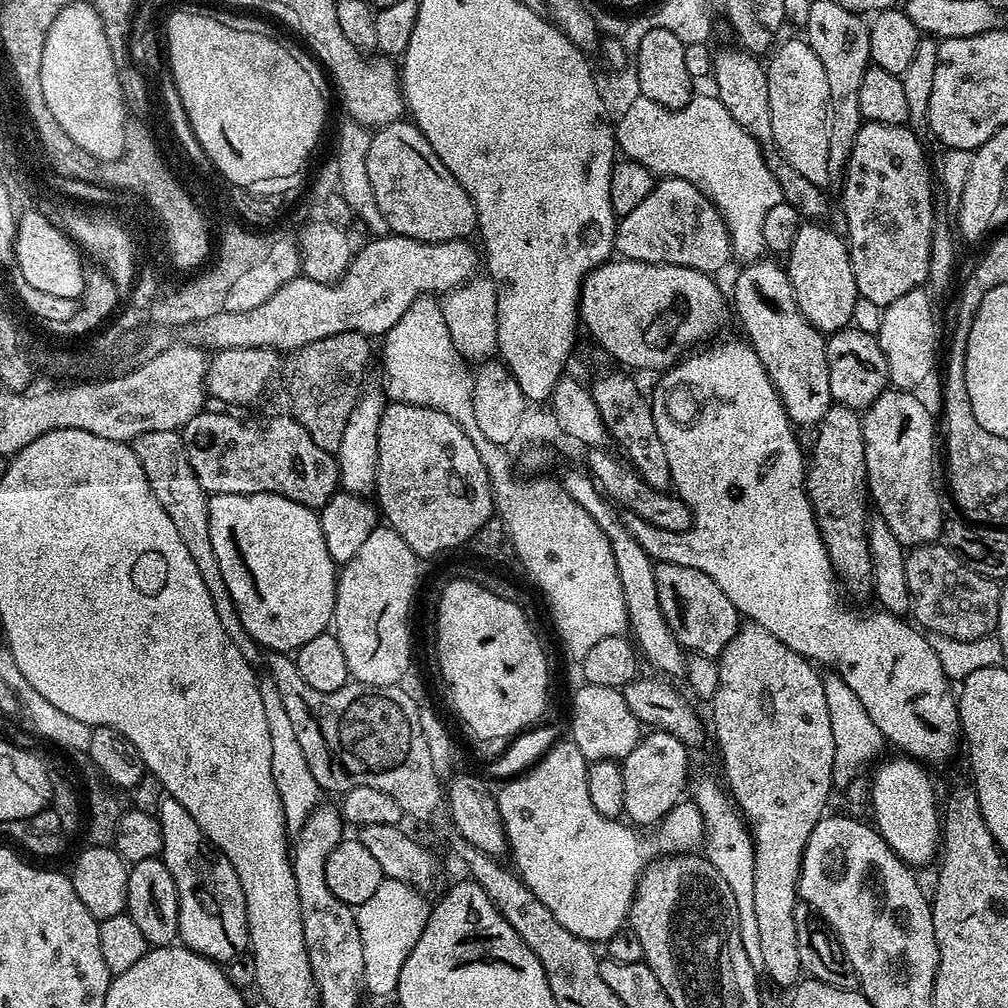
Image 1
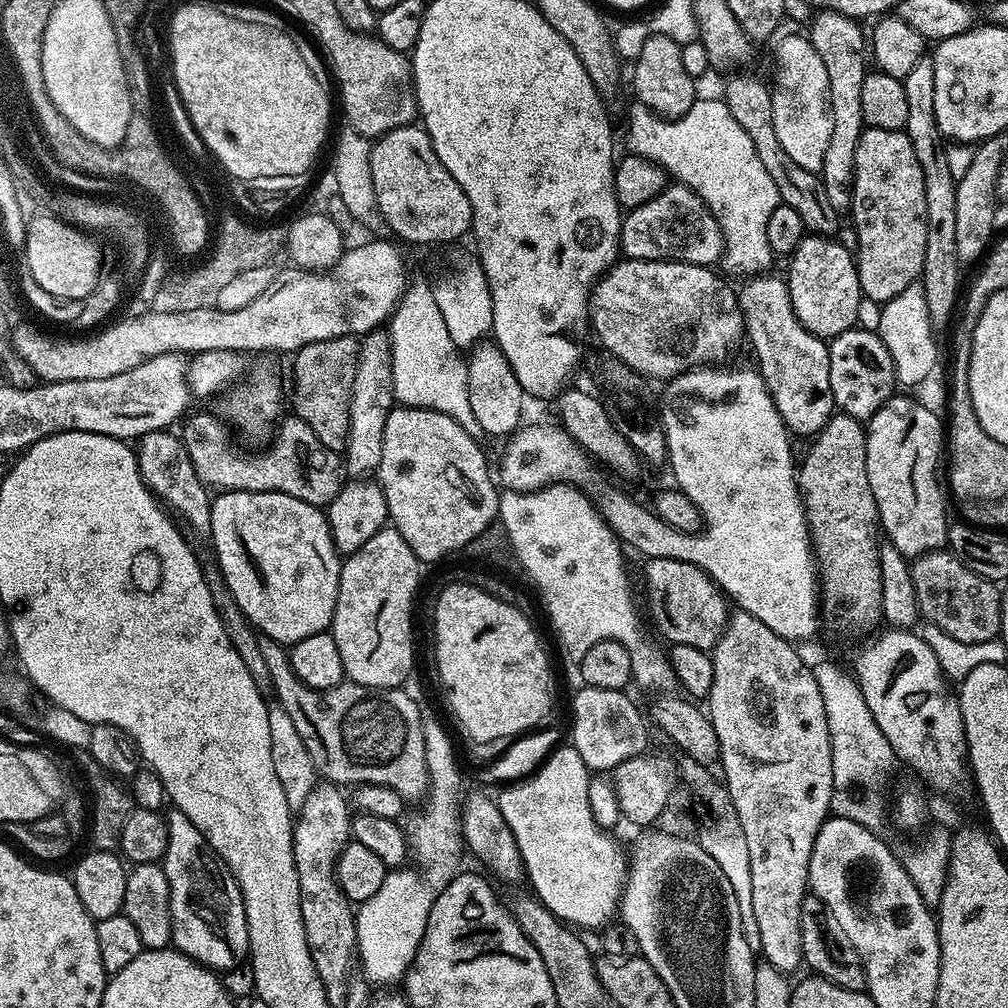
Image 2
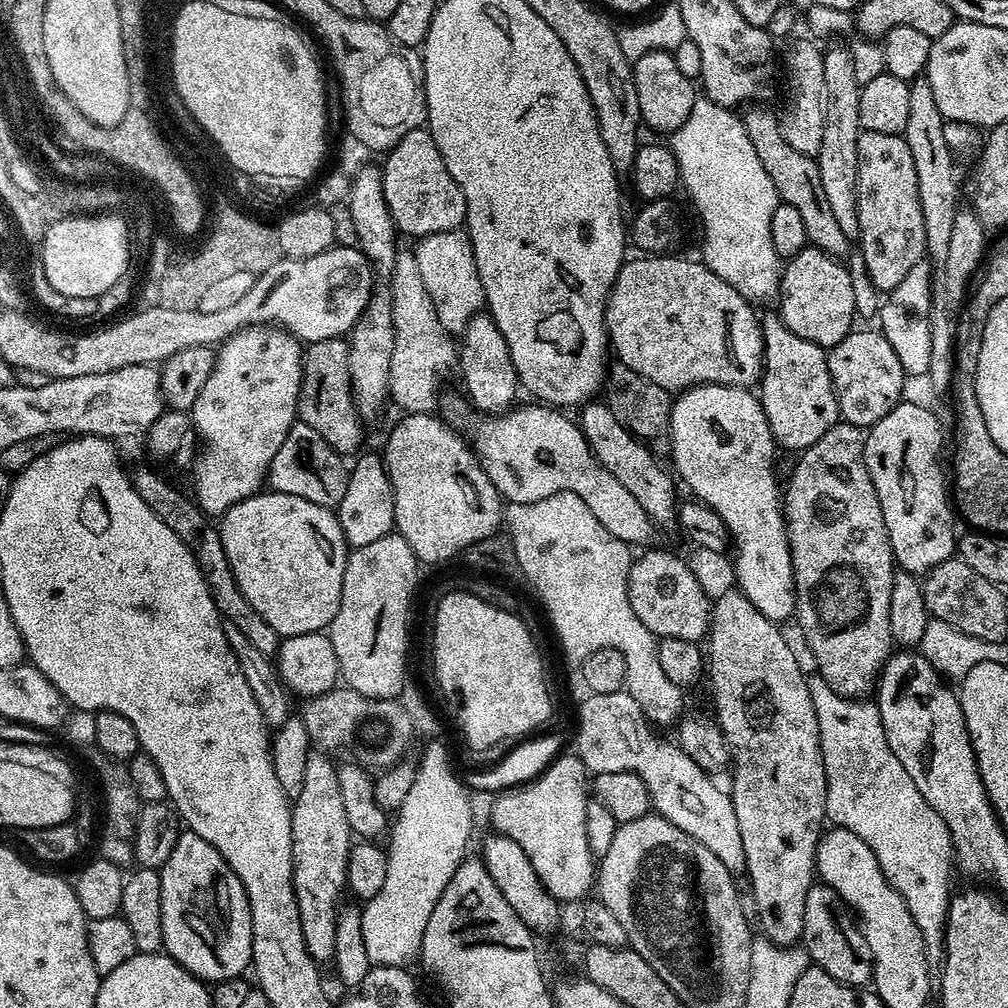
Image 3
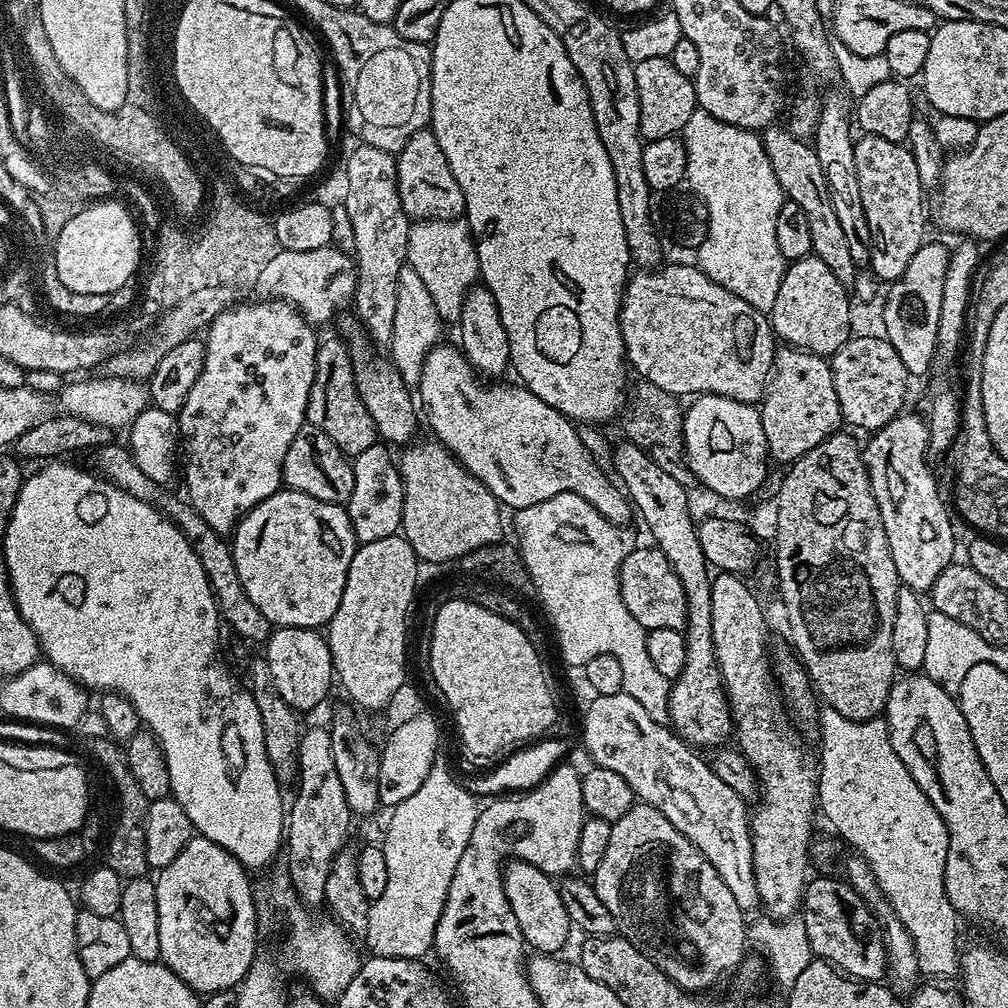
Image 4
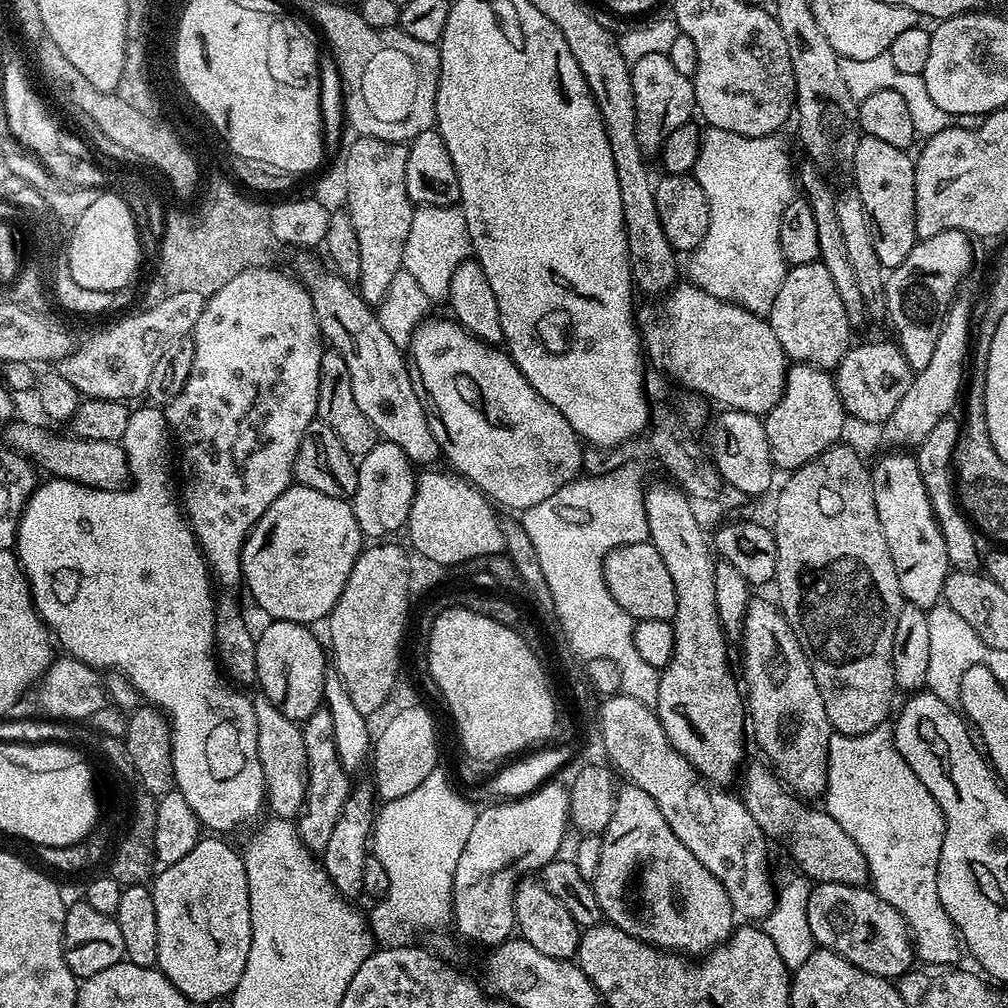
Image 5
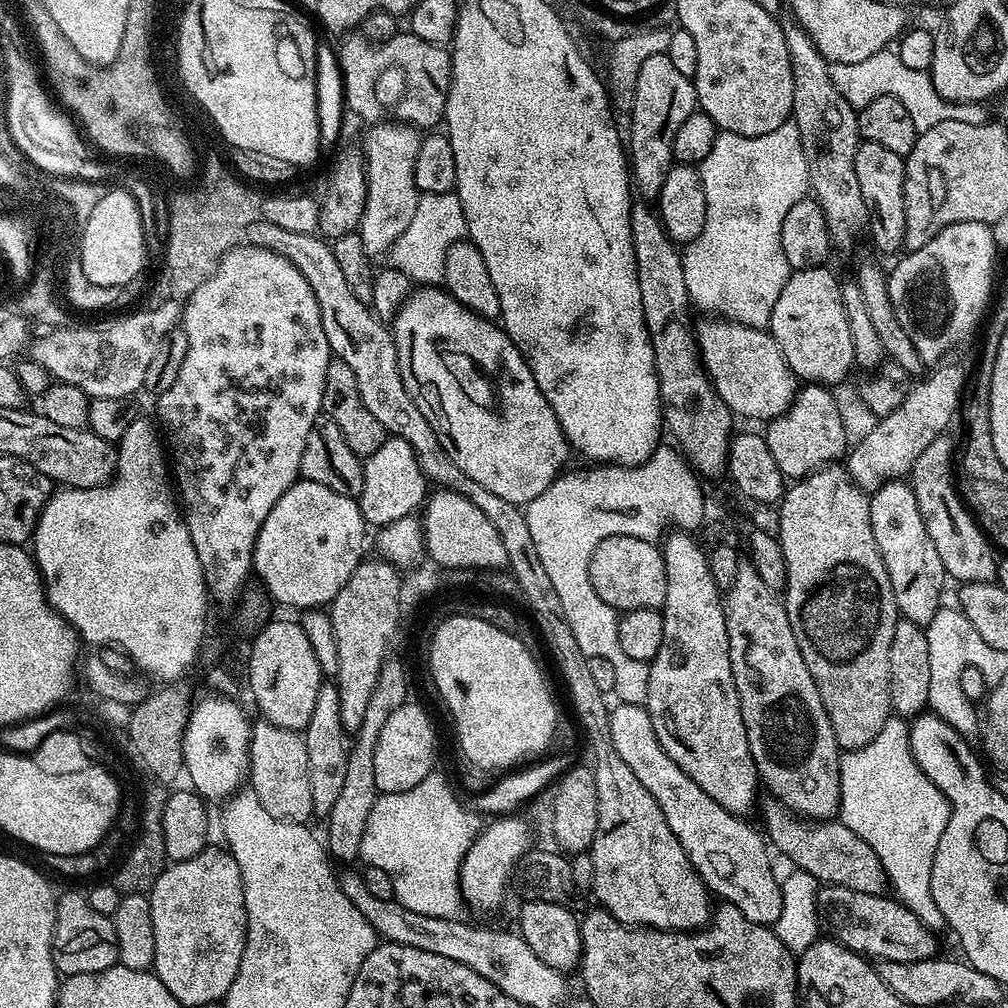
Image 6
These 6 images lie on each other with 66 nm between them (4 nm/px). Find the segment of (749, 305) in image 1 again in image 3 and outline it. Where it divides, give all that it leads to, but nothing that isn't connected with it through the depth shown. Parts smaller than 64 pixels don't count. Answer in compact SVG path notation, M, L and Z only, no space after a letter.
M779 315L764 316L764 370L758 381L760 405L766 414L766 422L781 449L789 448L793 454L799 454L805 448L814 446L840 420L838 402L834 394L834 386L828 369L828 352L819 348L814 342L806 342L806 338L798 338L794 330L790 330L780 320Z

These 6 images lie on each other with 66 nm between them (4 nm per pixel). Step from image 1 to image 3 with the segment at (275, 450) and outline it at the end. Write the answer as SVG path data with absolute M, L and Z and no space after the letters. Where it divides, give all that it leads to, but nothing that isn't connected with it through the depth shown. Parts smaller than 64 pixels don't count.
M297 422L292 425L290 434L286 434L282 450L274 454L272 464L268 467L266 484L273 492L294 494L298 498L306 498L306 502L335 509L346 495L349 471L345 457L334 451L326 442L326 438L322 438L322 434L310 430L310 426L306 426L303 422Z

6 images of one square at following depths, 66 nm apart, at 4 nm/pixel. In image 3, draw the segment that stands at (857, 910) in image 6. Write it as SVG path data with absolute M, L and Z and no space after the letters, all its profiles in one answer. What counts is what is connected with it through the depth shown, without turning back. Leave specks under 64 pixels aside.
M823 882L813 883L812 889L806 894L802 947L809 961L815 967L826 970L830 978L852 988L862 988L872 984L872 955L859 927L851 919L844 920L844 912L846 905L834 889Z

